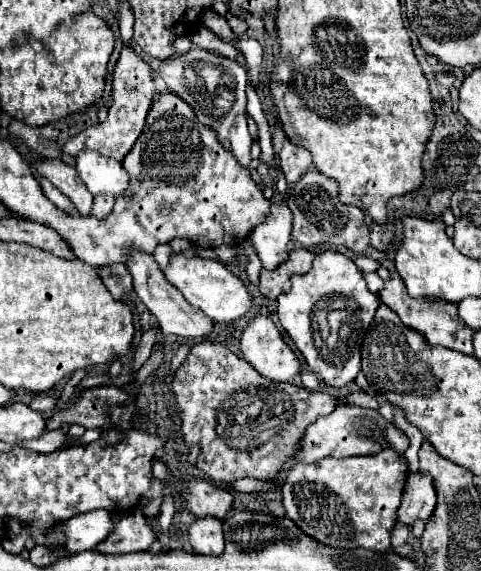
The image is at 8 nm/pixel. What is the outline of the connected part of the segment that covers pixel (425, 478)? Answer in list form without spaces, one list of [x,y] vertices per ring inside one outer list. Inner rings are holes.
[[[413,472],[407,478],[403,500],[397,510],[397,518],[405,526],[413,526],[415,520],[429,520],[437,506],[437,492],[433,486],[433,478],[429,474]]]

